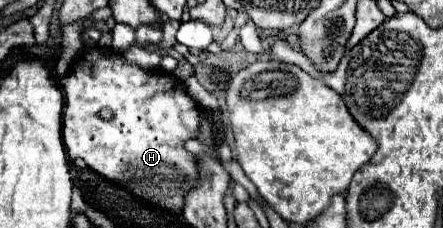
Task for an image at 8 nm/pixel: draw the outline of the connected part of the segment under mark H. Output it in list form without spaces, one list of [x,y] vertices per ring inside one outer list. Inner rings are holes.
[[[83,49],[75,61],[75,71],[65,75],[65,115],[63,115],[63,143],[67,155],[73,161],[81,157],[99,175],[117,181],[121,187],[143,197],[151,205],[181,211],[183,197],[187,189],[197,181],[195,157],[185,151],[183,141],[193,139],[199,131],[197,103],[187,95],[183,82],[171,74],[158,70],[145,70],[127,65],[123,57],[103,57],[99,49]],[[101,109],[111,109],[113,119],[103,121],[97,113]]]

